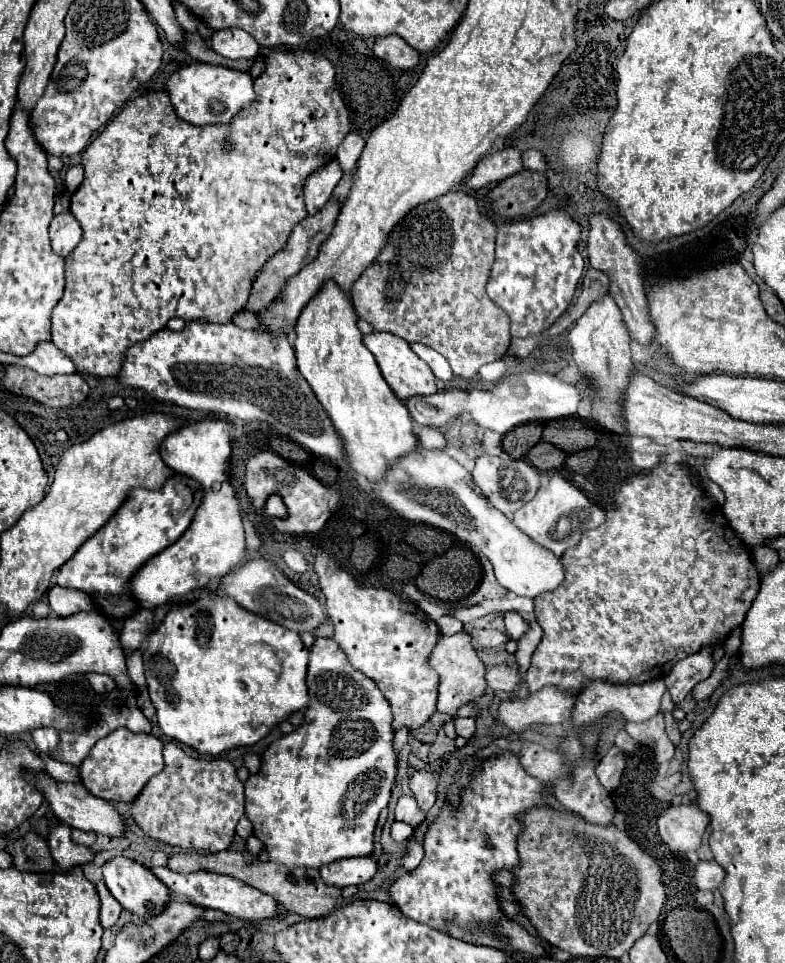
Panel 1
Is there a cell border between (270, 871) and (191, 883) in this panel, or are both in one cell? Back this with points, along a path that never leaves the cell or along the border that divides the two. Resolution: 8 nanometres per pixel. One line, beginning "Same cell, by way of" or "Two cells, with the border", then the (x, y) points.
Two cells, with the border (169, 868), (174, 872), (181, 873), (208, 871), (232, 876), (232, 878), (237, 878), (257, 888), (260, 892), (269, 894), (274, 899)

